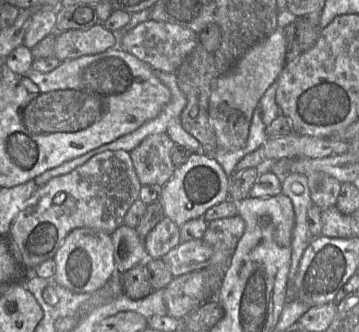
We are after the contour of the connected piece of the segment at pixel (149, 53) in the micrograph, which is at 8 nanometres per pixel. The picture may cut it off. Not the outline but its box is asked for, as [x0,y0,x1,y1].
[118,19,198,73]

